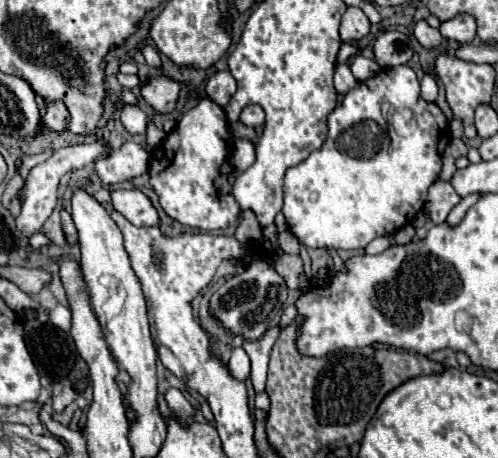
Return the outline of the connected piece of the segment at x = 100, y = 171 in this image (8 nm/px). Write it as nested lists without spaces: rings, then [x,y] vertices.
[[[126,142],[120,148],[112,150],[110,156],[96,160],[94,170],[104,184],[116,186],[134,176],[144,174],[148,170],[148,162],[150,162],[150,154],[142,146],[134,142]]]

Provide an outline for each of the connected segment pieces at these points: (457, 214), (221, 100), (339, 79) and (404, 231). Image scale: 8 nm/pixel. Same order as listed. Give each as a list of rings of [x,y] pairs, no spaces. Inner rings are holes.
[[[470,194],[470,196],[462,198],[462,202],[460,202],[460,204],[458,204],[450,214],[448,214],[448,218],[446,218],[446,220],[448,220],[448,224],[450,224],[450,226],[458,224],[458,222],[460,222],[460,218],[466,214],[466,210],[468,210],[468,208],[470,208],[470,206],[480,198],[480,196],[482,196],[482,194]]]
[[[218,72],[208,80],[206,92],[210,100],[214,100],[218,106],[224,108],[236,92],[236,80],[234,76],[230,76],[230,72]]]
[[[338,64],[336,74],[334,74],[334,86],[338,94],[346,94],[358,86],[358,80],[354,78],[352,70],[348,64]]]
[[[407,224],[406,226],[402,227],[395,233],[394,242],[395,244],[402,245],[408,242],[411,242],[413,236],[415,235],[416,230],[413,225]]]

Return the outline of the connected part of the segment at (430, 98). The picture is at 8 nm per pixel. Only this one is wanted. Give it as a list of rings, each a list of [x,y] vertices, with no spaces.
[[[426,74],[426,76],[420,80],[420,86],[422,86],[420,96],[422,96],[426,102],[436,102],[436,96],[438,96],[438,84],[436,84],[436,80]]]

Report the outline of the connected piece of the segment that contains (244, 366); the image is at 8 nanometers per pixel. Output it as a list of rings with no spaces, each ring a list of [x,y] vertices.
[[[234,348],[232,352],[232,358],[228,362],[228,370],[230,374],[240,380],[240,382],[246,382],[248,380],[248,374],[250,374],[250,360],[248,360],[248,354],[242,350],[242,348]]]

